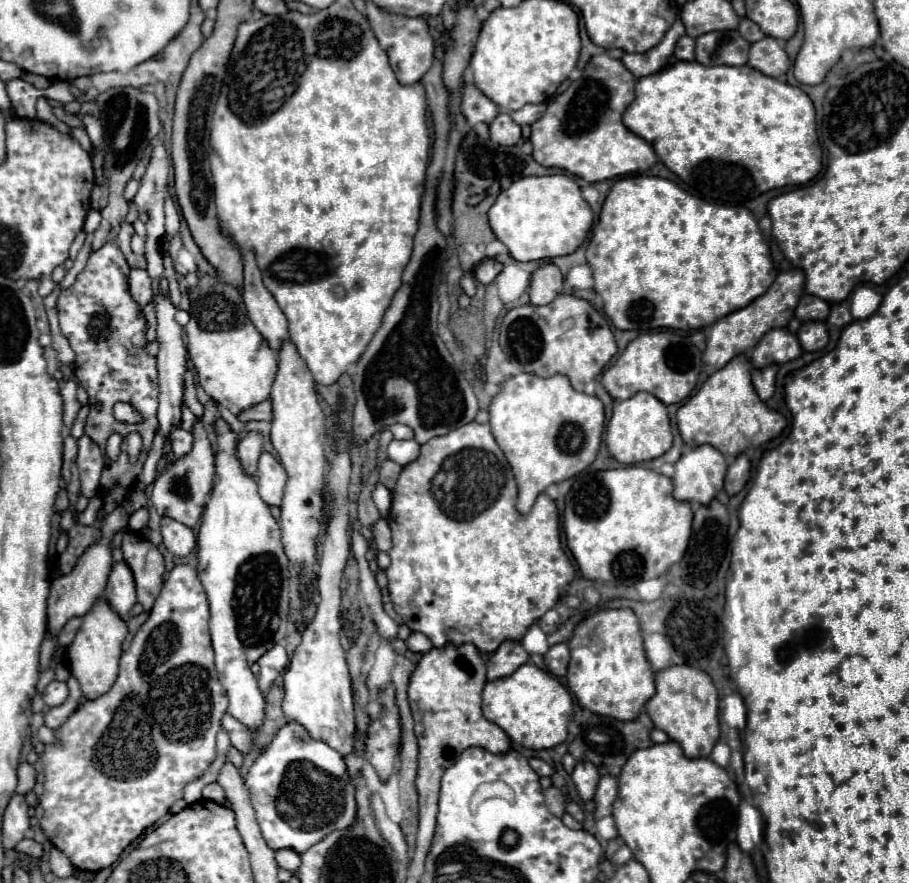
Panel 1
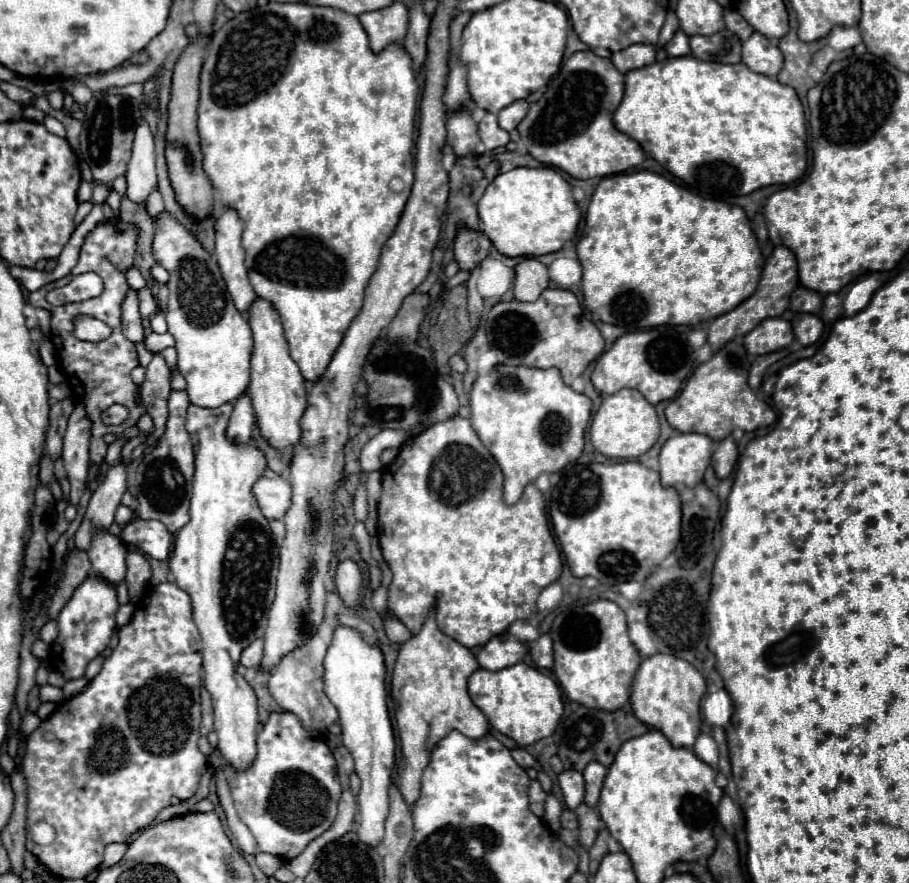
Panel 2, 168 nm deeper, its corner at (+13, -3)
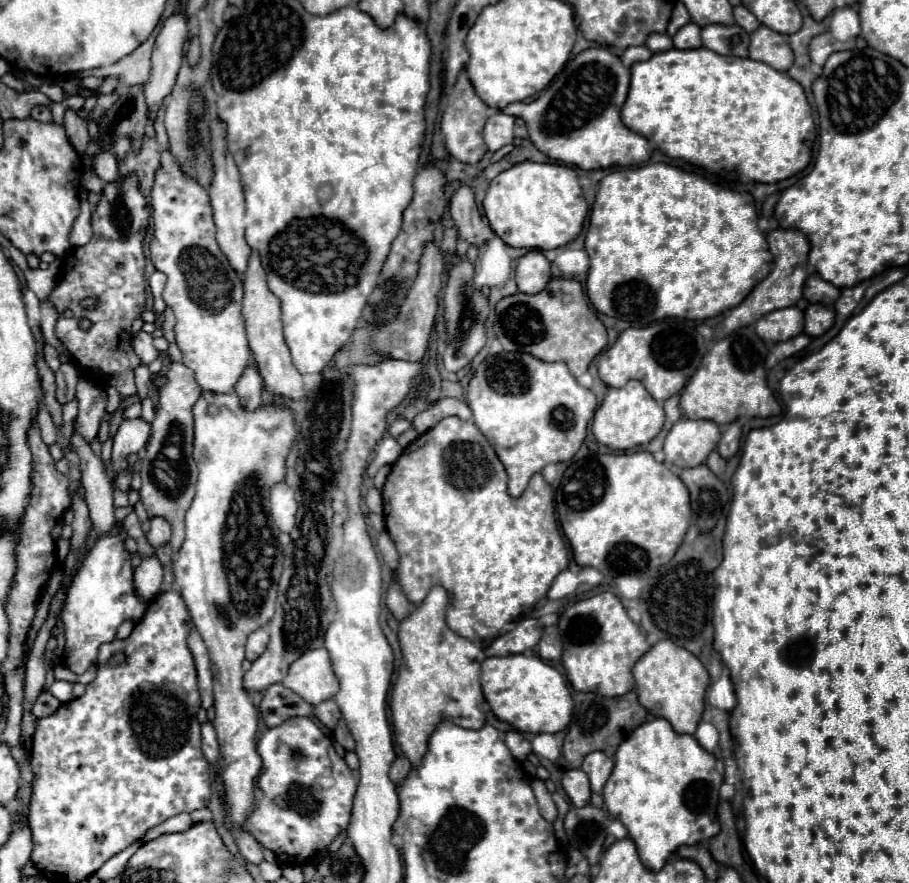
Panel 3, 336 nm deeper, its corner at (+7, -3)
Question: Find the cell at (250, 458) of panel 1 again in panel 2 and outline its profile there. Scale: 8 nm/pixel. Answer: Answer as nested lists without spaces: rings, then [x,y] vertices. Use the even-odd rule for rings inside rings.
[[[244,393],[234,401],[234,411],[228,425],[230,441],[242,441],[242,443],[250,441],[252,427],[254,427],[254,409],[250,397]]]

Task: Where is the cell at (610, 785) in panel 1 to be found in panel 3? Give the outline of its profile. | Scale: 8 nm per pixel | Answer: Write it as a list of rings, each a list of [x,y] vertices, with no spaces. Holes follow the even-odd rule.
[[[600,751],[586,755],[586,759],[582,763],[582,771],[588,775],[590,787],[594,793],[602,793],[602,787],[612,773],[612,765],[614,765],[614,761]]]

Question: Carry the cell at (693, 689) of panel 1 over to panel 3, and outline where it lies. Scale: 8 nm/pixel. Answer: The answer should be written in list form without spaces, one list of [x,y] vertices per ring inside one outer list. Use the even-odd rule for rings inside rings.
[[[670,639],[658,641],[646,655],[638,659],[632,669],[640,705],[654,717],[664,717],[672,723],[676,733],[694,735],[704,713],[704,693],[710,685],[710,675],[690,651],[674,645]]]

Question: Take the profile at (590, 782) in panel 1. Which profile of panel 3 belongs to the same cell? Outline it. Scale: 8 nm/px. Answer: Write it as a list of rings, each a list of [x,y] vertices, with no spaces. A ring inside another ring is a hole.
[[[582,769],[564,771],[562,787],[573,807],[581,808],[590,803],[590,783],[588,775]]]

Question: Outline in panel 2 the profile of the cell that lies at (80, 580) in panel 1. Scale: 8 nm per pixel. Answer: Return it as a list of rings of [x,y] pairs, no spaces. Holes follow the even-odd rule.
[[[120,461],[118,465],[108,467],[104,481],[92,493],[84,521],[74,537],[74,543],[78,549],[86,551],[90,547],[90,537],[92,537],[94,527],[110,527],[112,525],[114,513],[122,501],[124,491],[126,491],[126,465]]]

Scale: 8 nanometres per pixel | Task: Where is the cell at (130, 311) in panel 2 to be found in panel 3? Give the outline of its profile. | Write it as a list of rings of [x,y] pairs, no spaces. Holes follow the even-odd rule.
[[[138,331],[134,335],[134,351],[142,359],[144,365],[150,365],[156,359],[156,355],[158,355],[156,347],[152,345],[152,335],[148,335],[144,331]]]

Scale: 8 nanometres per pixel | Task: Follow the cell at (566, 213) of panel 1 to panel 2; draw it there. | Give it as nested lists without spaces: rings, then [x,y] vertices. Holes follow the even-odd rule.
[[[516,167],[486,187],[478,201],[482,233],[508,257],[540,257],[562,249],[576,235],[580,209],[572,197],[570,183],[552,167]]]

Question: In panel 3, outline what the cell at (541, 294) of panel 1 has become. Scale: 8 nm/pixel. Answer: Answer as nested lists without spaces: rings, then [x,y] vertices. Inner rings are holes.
[[[528,251],[518,259],[516,285],[522,293],[540,293],[550,281],[550,261],[540,251]]]

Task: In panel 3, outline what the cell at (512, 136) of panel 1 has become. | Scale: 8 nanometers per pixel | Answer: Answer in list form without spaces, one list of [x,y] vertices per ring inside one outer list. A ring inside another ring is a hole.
[[[496,113],[488,117],[484,127],[484,141],[492,153],[514,141],[514,125],[516,117],[506,113]]]

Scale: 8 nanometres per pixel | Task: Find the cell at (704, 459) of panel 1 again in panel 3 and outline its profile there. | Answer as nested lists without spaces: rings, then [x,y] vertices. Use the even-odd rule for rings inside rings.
[[[682,417],[664,439],[664,455],[668,463],[680,469],[690,469],[706,463],[718,441],[720,427],[716,423]]]

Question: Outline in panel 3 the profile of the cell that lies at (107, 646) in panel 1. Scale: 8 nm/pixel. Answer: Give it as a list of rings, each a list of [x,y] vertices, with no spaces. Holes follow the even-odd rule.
[[[118,527],[114,533],[100,537],[84,559],[80,571],[74,575],[72,585],[66,593],[66,603],[62,609],[64,635],[66,635],[66,667],[76,675],[82,675],[92,663],[96,663],[98,647],[102,643],[116,639],[116,629],[122,621],[140,621],[146,611],[146,601],[142,601],[134,591],[130,553],[126,553],[122,539],[124,531]]]

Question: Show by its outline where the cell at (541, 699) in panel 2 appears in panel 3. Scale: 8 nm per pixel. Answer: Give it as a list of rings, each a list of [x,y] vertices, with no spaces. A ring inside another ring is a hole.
[[[532,653],[488,657],[482,663],[480,685],[492,713],[520,733],[558,733],[572,717],[572,697],[564,677]]]

